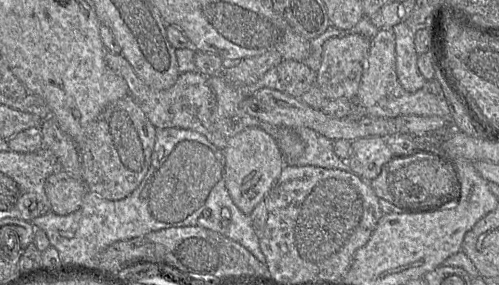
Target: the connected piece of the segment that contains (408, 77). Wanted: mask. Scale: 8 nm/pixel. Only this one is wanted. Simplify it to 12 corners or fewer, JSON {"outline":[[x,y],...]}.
{"outline":[[395,25],[398,81],[414,93],[427,82],[417,67],[415,32]]}

